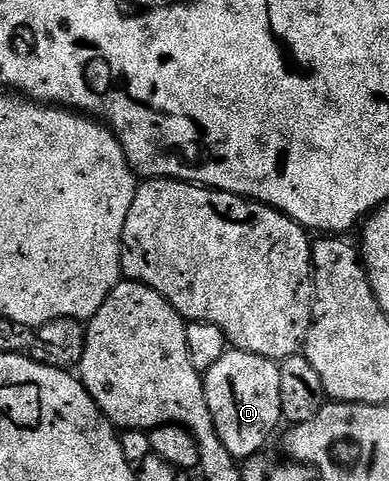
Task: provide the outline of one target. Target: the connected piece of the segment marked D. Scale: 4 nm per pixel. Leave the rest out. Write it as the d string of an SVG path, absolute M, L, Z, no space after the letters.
M232 348L226 349L223 357L215 364L211 364L211 368L204 371L204 384L207 396L207 405L211 410L211 415L214 416L215 430L218 433L218 438L223 442L225 448L236 460L248 460L250 458L256 458L262 453L261 450L269 442L269 437L277 430L277 425L282 425L283 419L281 417L281 405L279 404L279 365L278 363L272 362L269 358L263 356L255 356L251 352L243 352L242 350L235 350Z

